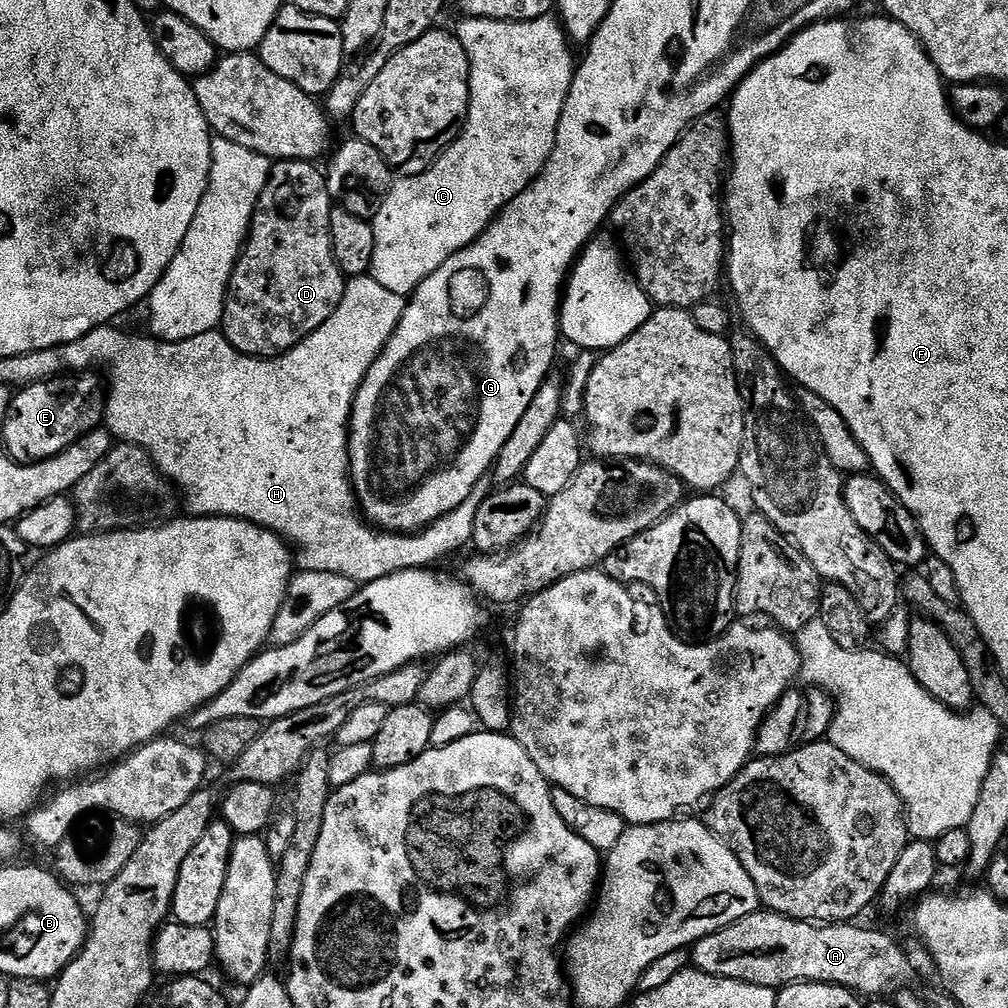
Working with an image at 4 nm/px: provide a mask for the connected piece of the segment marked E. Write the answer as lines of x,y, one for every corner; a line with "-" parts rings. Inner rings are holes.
65,374
54,380
43,380
28,384
13,395
6,418
2,421
4,440
2,447
13,460
22,464
38,464
42,460
52,460
65,452
74,442
78,442
88,432
101,427
106,407
106,388
96,374

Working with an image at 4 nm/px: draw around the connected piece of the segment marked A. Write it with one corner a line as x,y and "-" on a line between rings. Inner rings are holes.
757,910
693,944
690,964
699,972
777,990
788,984
836,984
864,998
884,998
907,989
912,964
899,942
884,932
858,925
795,920
777,912

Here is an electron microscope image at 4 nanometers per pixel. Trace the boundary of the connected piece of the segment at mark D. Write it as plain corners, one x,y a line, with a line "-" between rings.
306,160
279,161
268,175
252,216
248,240
244,243
244,251
228,283
222,321
226,339
247,356
271,358
289,352
310,334
314,334
314,330
321,328
326,318
338,310
338,302
342,302
346,277
334,258
330,234
330,214
334,201
328,192
325,173
321,169
319,172
316,167
315,163

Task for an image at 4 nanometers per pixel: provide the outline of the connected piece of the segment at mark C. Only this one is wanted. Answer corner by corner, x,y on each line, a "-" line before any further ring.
553,15
524,21
476,17
463,17
461,21
457,28
454,28
454,35
458,38
458,42
462,42
462,50
466,50
470,62
470,110
464,129
460,131
458,139
425,172
417,176
400,176
386,194
386,202
382,202
382,210
378,210
378,214
370,222
374,230
374,262
370,275
381,286
386,286
386,290
394,290
394,294
405,298
411,297
416,287
426,282
426,278
430,278
430,274
434,274
438,266
442,266
454,254
458,254
463,248
474,243
499,216
501,210
511,200
518,198
518,194
522,194
522,190
526,190
526,186
530,186
538,178
538,174
544,169
550,154
556,148
558,122
562,118
562,110
566,106
566,98
570,94
572,79
578,67
577,57
572,57
573,45
568,39
563,23

